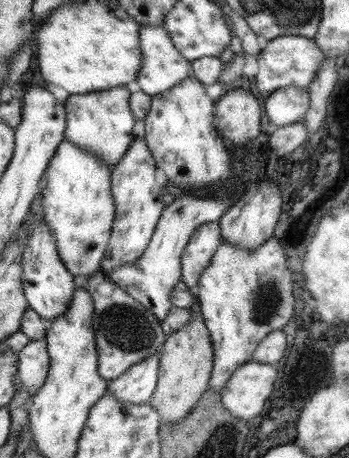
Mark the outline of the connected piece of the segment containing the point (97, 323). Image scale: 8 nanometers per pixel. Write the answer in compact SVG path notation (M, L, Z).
M96 271L93 276L88 277L84 288L88 290L94 313L92 313L92 332L94 332L94 348L96 348L98 375L107 381L116 379L121 373L126 372L148 356L160 352L164 341L164 332L160 322L148 311L146 307L134 301L123 289L114 284L112 292L108 297L100 295L96 289L109 281L102 271Z

